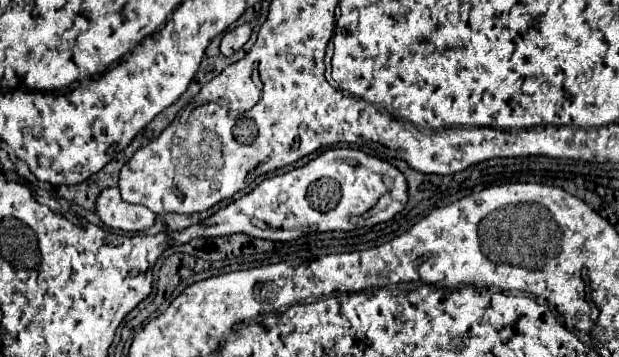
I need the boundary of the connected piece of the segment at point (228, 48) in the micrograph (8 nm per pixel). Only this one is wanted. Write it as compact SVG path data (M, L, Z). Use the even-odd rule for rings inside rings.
M240 24L240 26L232 28L232 30L228 30L228 32L224 34L224 38L222 38L220 52L222 52L224 56L232 56L236 50L240 50L240 48L248 42L250 34L252 34L250 24Z

